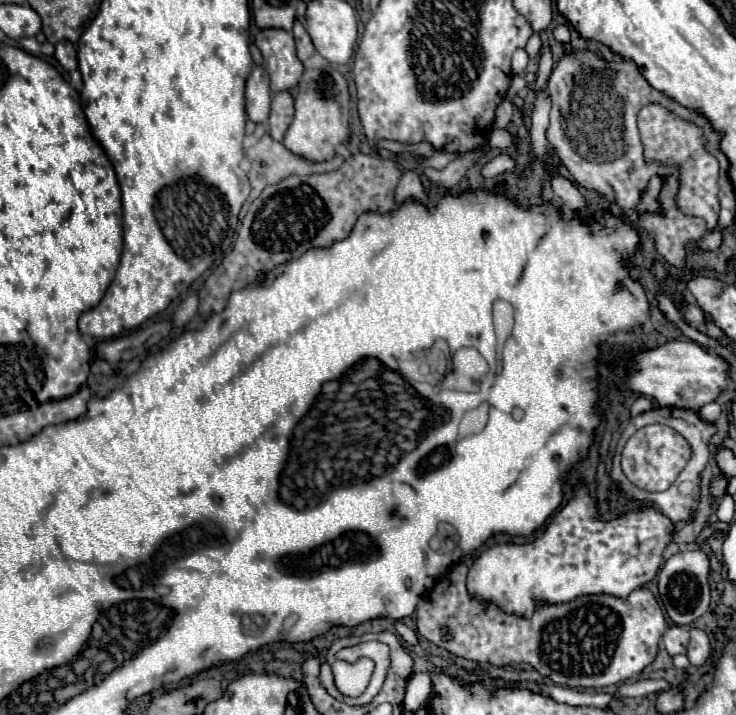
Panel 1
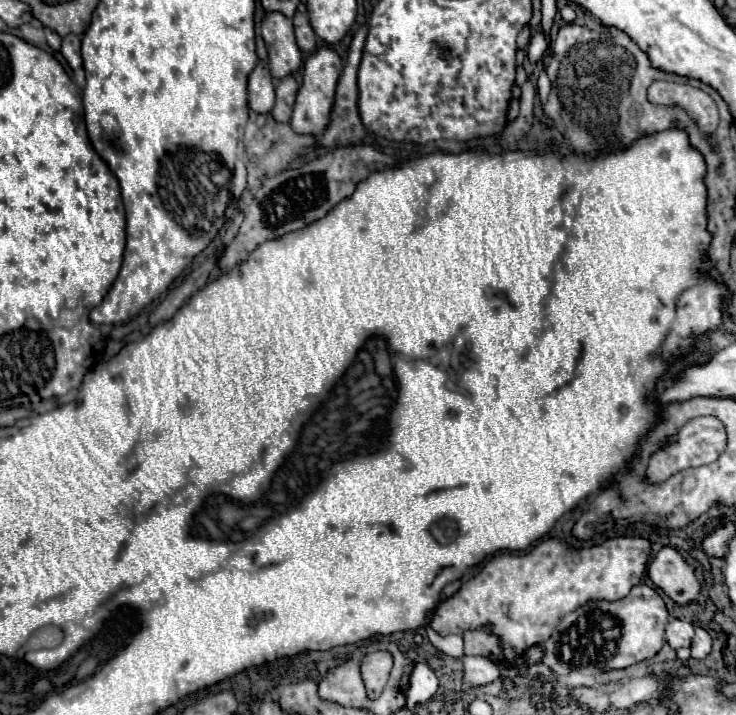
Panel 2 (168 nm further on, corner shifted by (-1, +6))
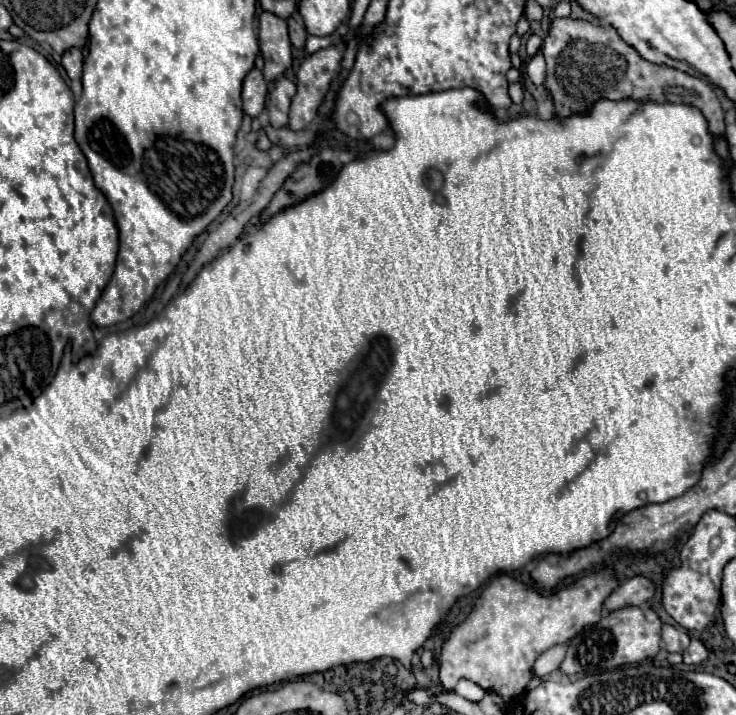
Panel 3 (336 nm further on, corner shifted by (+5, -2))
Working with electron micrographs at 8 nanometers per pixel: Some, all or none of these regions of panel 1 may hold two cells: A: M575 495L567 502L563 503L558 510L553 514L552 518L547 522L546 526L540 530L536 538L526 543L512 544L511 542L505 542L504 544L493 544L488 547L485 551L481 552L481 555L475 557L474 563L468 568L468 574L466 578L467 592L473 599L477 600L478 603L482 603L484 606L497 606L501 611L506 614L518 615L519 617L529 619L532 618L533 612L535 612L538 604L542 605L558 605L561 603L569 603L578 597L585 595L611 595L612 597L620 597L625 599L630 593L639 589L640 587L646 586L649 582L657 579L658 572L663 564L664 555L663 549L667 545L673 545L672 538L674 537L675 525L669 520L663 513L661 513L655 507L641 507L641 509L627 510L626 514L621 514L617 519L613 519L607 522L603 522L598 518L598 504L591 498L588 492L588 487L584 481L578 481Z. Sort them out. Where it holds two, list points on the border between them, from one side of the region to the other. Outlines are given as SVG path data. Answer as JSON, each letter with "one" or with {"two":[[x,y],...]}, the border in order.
{"A":"one"}

